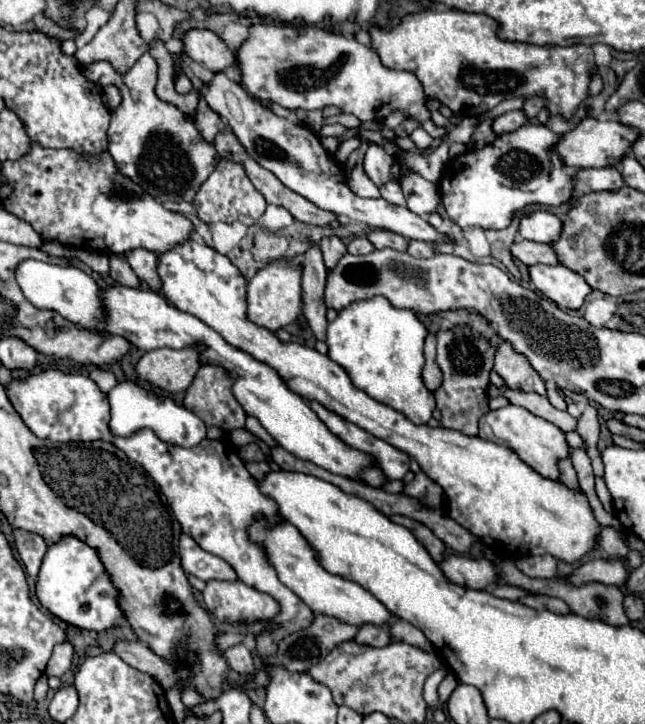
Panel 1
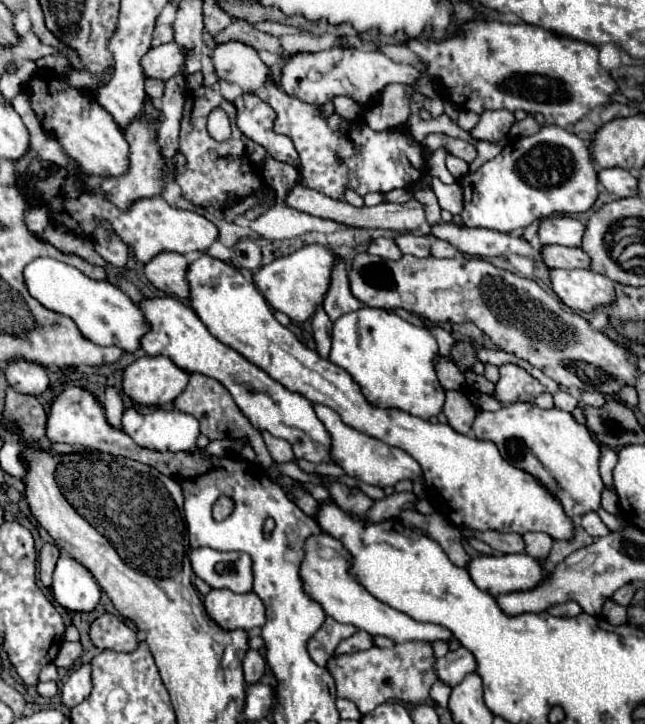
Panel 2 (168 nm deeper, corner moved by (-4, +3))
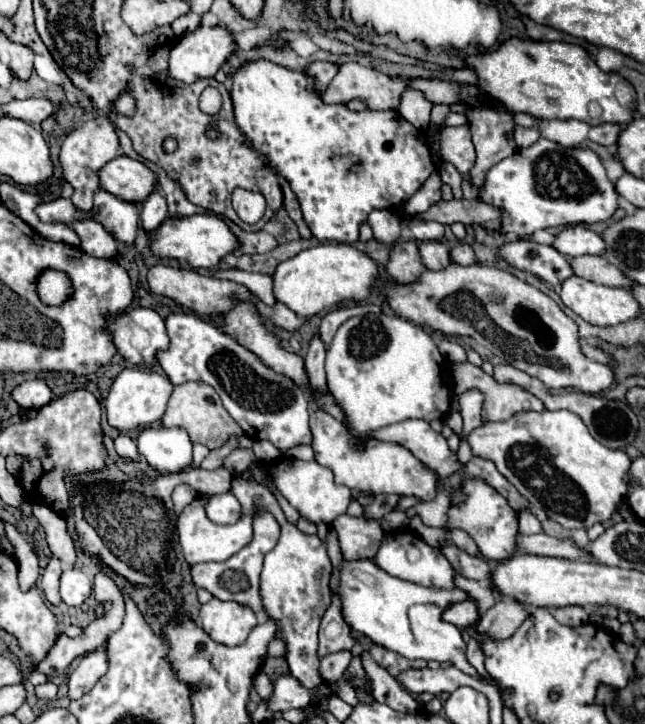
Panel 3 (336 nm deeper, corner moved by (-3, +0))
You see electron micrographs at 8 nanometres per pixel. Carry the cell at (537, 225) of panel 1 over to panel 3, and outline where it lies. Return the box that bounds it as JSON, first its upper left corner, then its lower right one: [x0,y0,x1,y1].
[552,225,604,257]

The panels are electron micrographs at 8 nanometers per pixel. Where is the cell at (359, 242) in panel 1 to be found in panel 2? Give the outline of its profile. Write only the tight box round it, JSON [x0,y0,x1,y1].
[369,238,403,260]

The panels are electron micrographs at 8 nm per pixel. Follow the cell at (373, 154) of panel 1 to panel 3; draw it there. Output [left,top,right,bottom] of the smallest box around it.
[230,59,432,243]

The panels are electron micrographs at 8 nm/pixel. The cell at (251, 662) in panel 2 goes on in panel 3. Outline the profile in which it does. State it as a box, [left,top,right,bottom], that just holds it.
[254,671,272,699]

